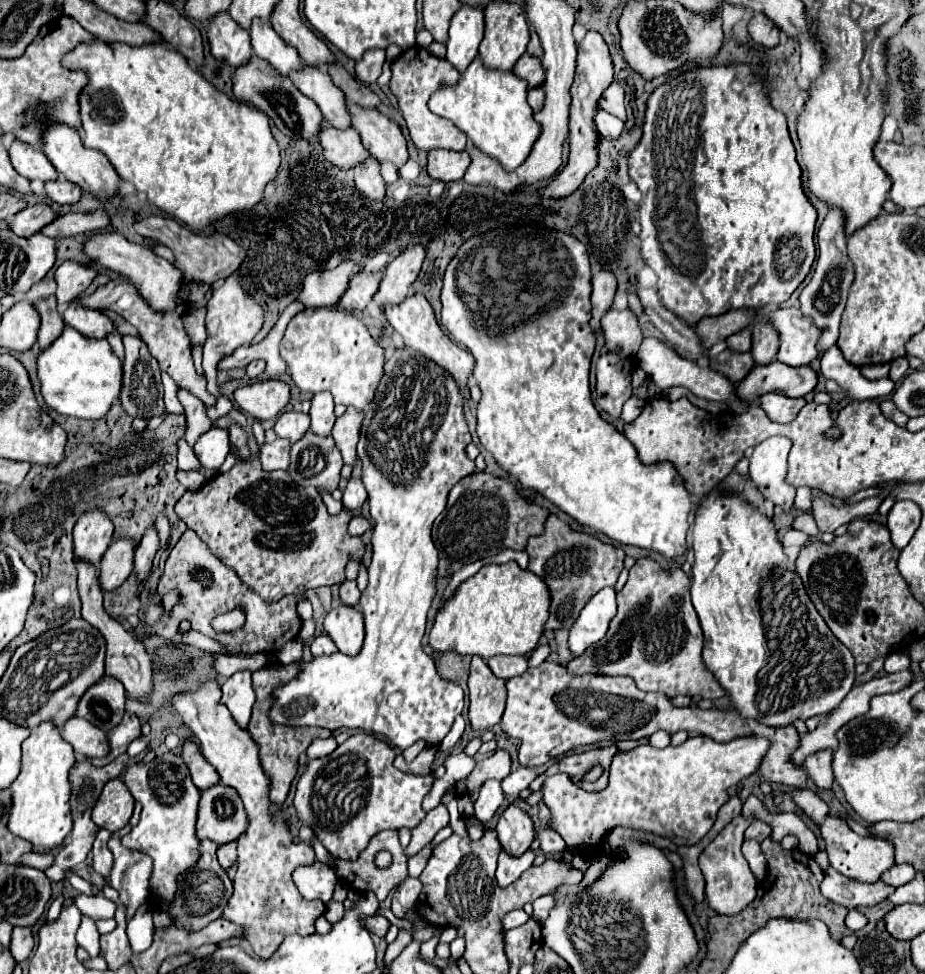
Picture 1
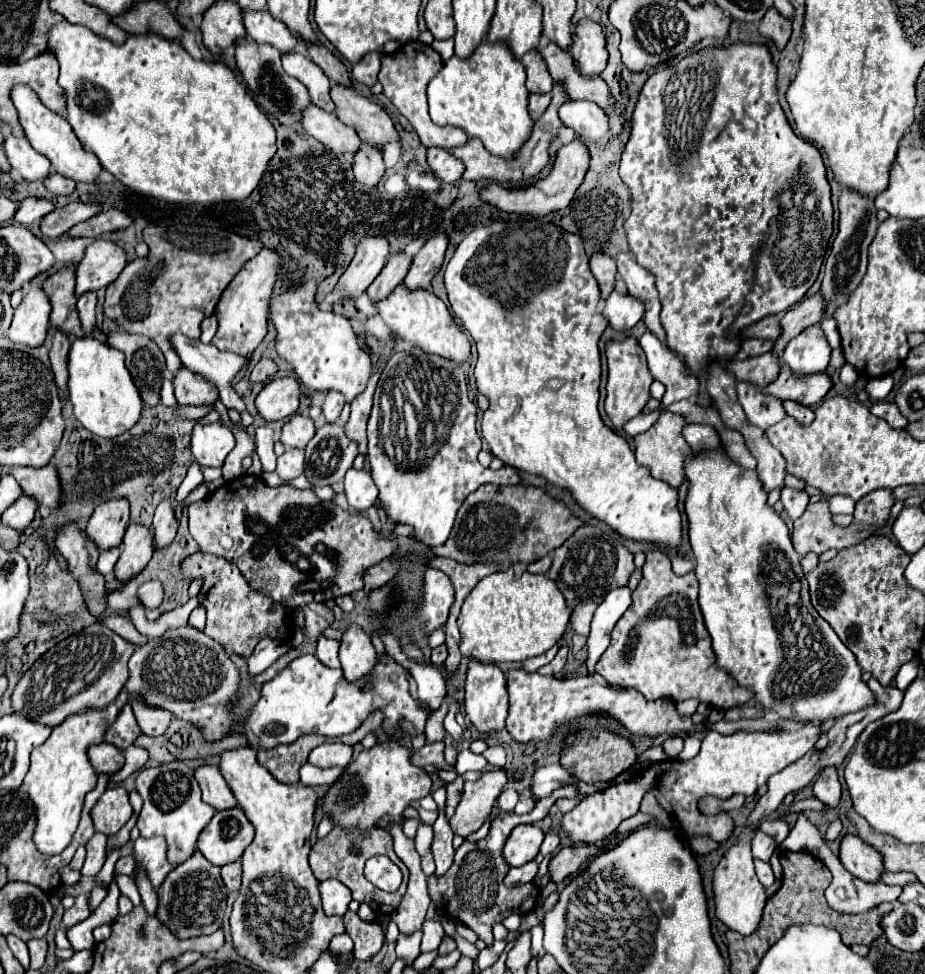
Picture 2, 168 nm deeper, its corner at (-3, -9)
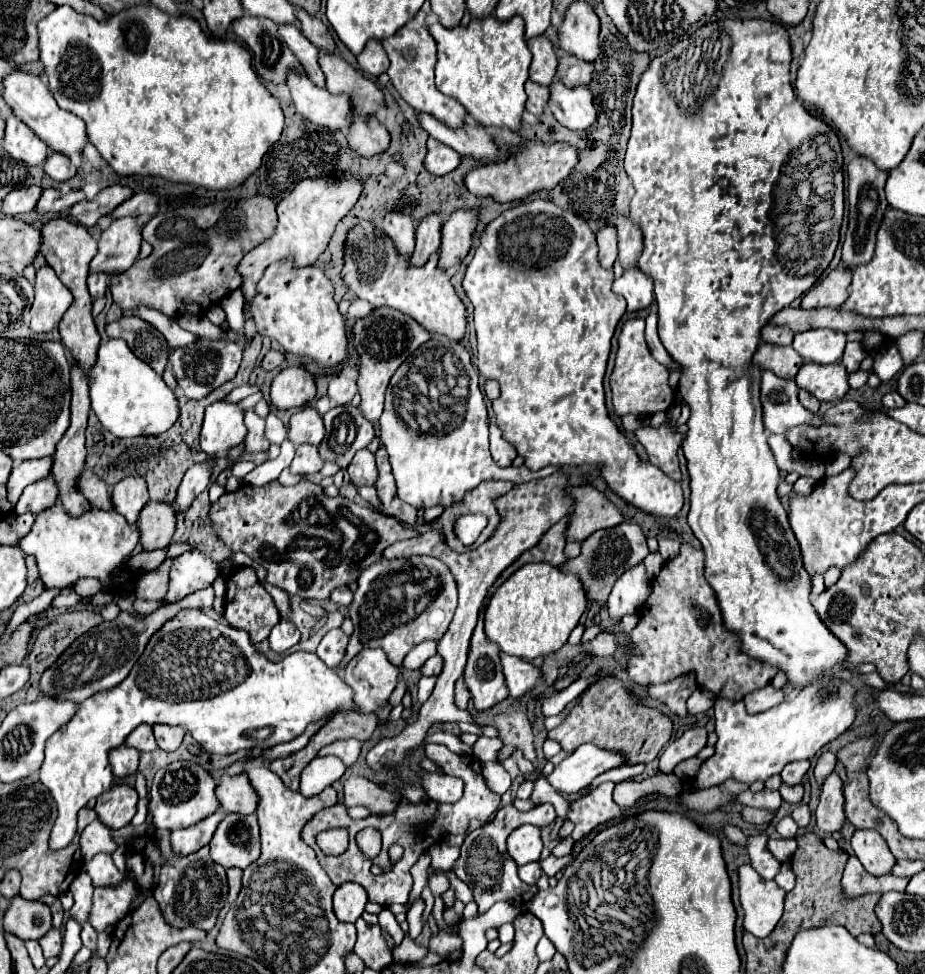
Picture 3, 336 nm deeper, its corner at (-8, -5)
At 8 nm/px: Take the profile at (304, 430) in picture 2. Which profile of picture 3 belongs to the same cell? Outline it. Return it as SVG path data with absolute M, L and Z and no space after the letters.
M303 408L295 412L289 420L289 430L287 438L299 446L299 444L319 444L325 436L323 428L323 418L315 408Z

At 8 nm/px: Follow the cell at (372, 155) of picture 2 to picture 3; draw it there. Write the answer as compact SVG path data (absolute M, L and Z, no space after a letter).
M355 116L349 134L347 134L349 146L359 154L359 156L379 156L389 148L389 132L375 116L361 118Z

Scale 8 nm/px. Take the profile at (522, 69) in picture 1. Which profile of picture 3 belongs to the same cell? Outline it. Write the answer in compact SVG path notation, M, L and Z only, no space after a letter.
M545 36L533 38L527 44L533 54L531 80L543 86L551 86L555 82L555 68L557 68L557 54L553 50L553 44Z

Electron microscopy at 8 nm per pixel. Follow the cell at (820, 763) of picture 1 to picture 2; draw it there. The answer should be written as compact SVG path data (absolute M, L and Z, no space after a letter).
M834 766L824 768L818 776L818 780L814 782L814 796L826 806L826 810L832 810L838 806L840 802L840 782L838 782L838 772Z

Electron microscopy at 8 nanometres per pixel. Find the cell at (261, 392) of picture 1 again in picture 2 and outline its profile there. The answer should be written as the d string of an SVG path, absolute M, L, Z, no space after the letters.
M294 378L268 382L256 398L256 408L266 422L292 416L300 404L300 384Z

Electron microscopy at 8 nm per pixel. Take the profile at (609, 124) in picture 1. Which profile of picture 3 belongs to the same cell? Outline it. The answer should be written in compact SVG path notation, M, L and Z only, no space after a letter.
M555 82L551 84L549 108L557 122L569 130L587 130L597 124L597 108L589 88L567 88Z

